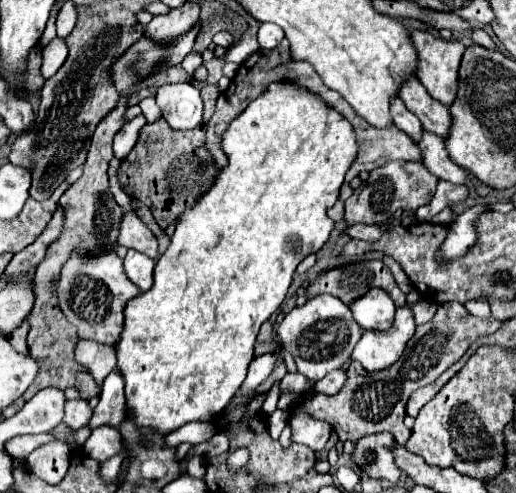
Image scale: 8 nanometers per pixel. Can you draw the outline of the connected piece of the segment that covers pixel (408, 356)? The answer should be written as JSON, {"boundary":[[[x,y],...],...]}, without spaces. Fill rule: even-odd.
{"boundary":[[[448,302],[440,304],[434,316],[434,322],[418,326],[414,336],[408,340],[404,356],[390,368],[382,372],[366,372],[358,362],[348,366],[348,380],[342,390],[334,396],[316,394],[304,402],[304,410],[318,418],[326,420],[338,434],[340,442],[352,440],[356,442],[360,436],[390,432],[400,446],[406,446],[410,438],[410,430],[404,426],[406,402],[410,394],[430,382],[434,382],[444,370],[448,370],[454,362],[458,362],[468,346],[482,336],[492,334],[498,328],[498,322],[488,322],[472,316],[462,304]],[[490,324],[494,328],[490,328]]]}

